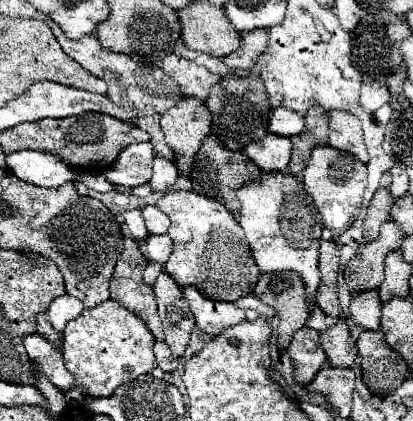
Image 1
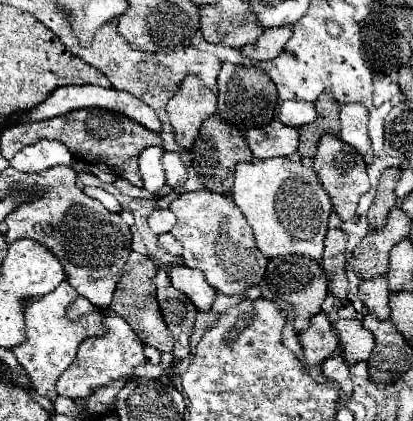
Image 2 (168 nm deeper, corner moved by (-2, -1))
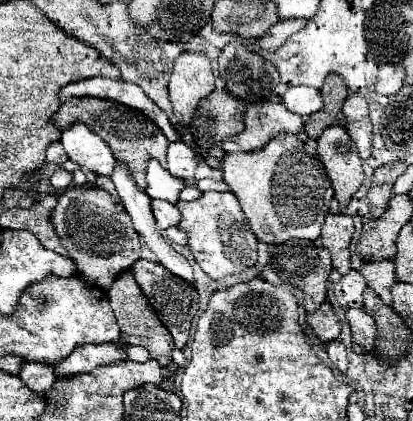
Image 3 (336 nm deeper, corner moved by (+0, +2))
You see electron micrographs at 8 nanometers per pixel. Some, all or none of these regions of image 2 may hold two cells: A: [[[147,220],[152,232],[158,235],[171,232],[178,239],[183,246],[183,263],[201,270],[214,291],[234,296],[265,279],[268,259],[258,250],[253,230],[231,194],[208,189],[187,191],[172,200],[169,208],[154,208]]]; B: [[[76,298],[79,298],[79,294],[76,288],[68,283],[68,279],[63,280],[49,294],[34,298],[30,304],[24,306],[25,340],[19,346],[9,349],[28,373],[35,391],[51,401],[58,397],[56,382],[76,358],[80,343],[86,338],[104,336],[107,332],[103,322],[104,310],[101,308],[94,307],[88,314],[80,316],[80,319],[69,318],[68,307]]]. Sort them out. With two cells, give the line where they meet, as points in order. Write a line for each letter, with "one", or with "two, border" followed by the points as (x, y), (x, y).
A: two, border (169, 208), (176, 218), (171, 231)
B: one

